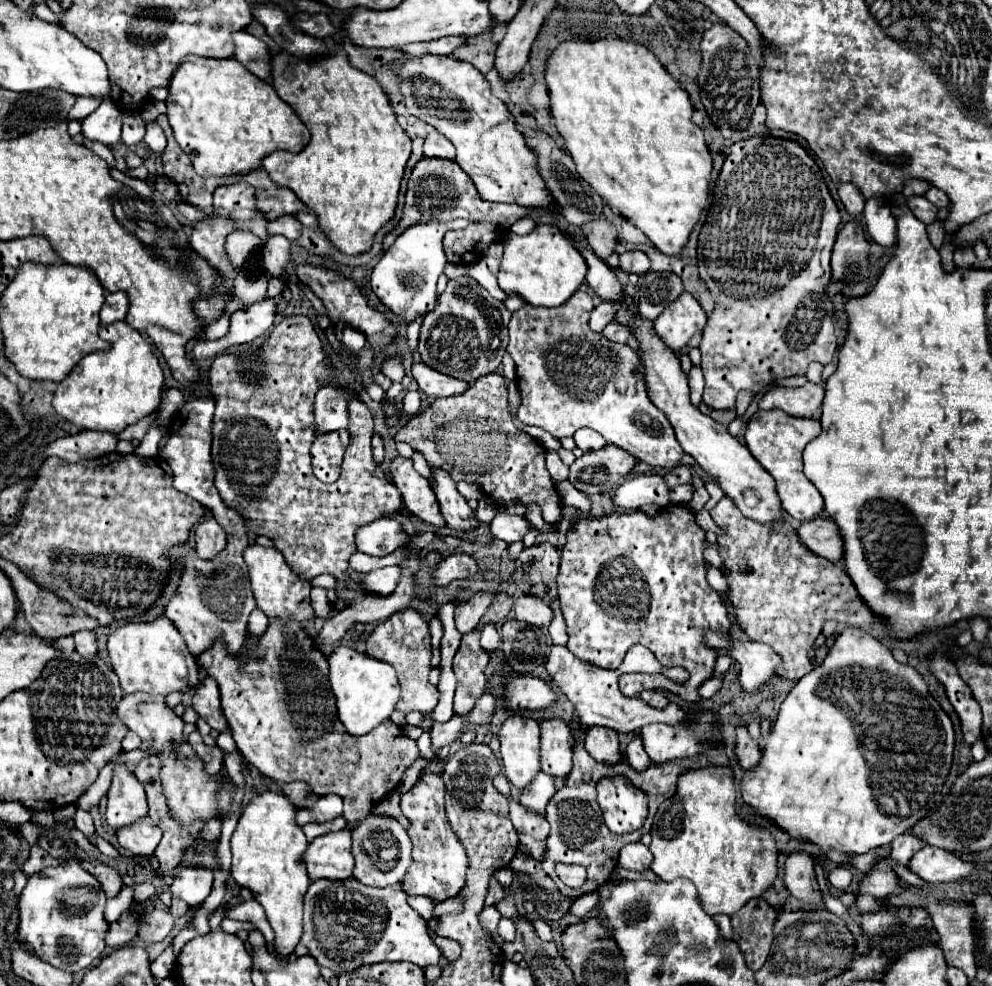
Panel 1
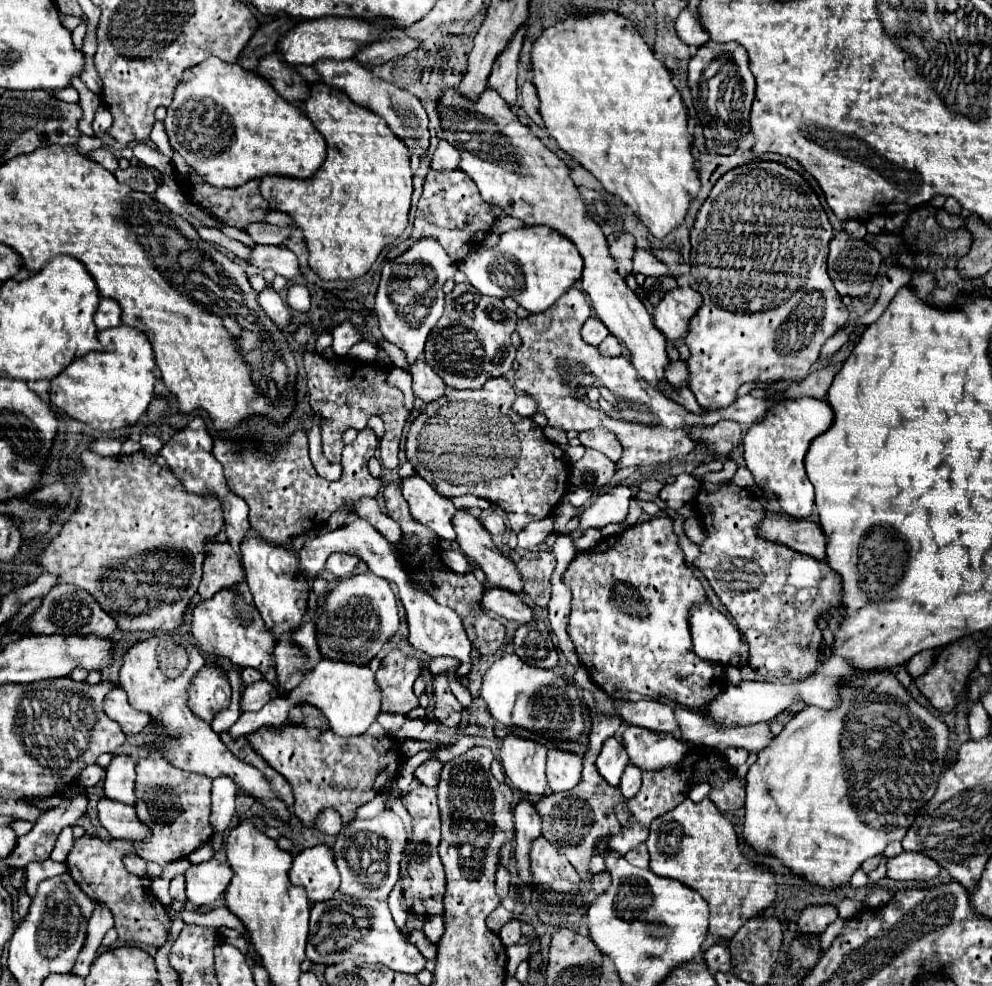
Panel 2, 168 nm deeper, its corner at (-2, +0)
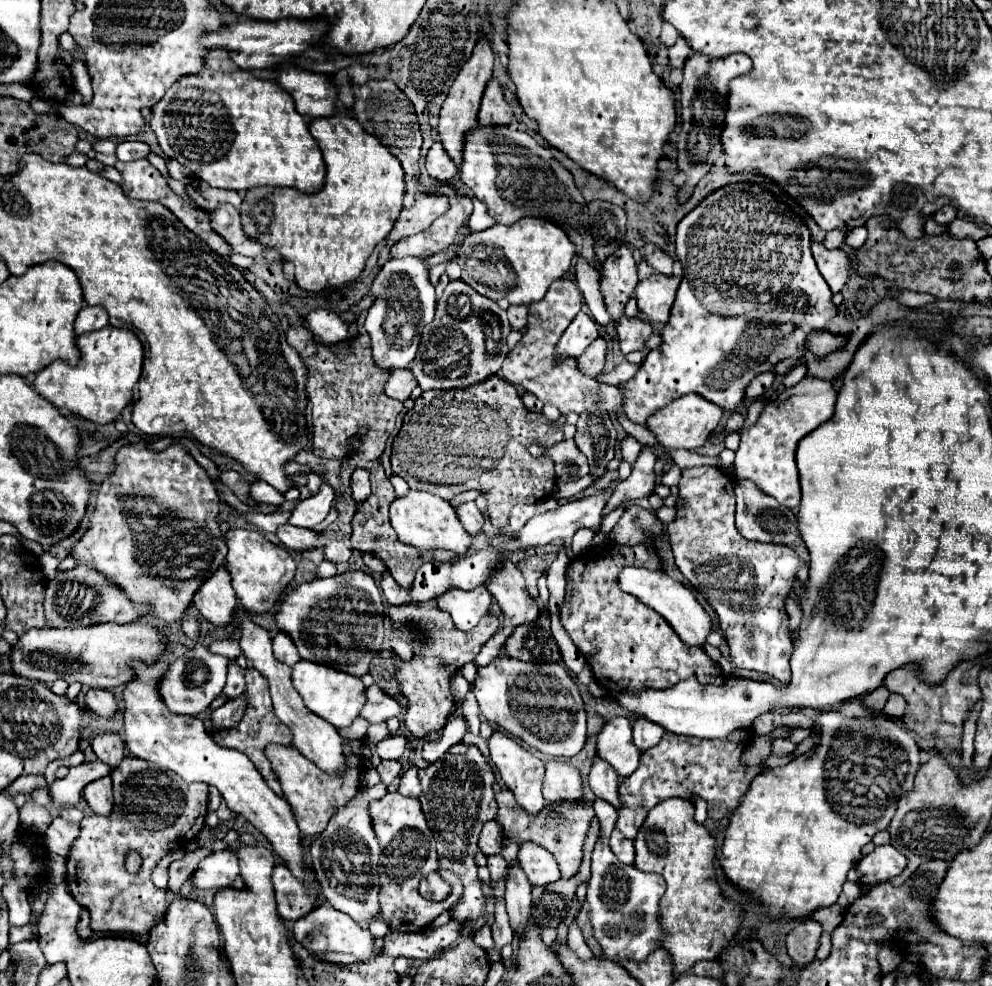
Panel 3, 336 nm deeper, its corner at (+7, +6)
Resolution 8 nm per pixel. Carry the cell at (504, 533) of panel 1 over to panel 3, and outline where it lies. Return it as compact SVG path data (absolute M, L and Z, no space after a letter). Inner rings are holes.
M466 502L466 504L460 504L456 508L456 514L460 518L460 522L464 524L466 532L470 536L476 536L478 532L482 532L482 526L484 526L484 514L474 506L474 502Z

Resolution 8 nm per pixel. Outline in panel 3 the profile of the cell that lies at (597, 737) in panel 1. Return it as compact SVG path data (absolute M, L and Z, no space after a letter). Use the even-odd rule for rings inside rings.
M594 756L592 768L590 768L590 788L596 794L596 798L608 800L610 804L614 804L618 808L620 800L618 800L618 776L616 770L606 762L600 760L600 756Z

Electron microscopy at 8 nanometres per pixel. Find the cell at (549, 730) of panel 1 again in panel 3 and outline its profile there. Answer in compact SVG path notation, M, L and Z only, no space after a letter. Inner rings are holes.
M546 762L544 774L544 798L546 802L580 800L582 798L582 778L580 770L568 762Z

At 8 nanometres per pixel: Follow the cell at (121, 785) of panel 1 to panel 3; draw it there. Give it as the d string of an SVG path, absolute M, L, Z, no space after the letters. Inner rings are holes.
M106 732L106 734L94 736L92 750L100 760L104 760L104 764L116 770L120 766L120 760L124 758L124 740L120 738L120 734Z

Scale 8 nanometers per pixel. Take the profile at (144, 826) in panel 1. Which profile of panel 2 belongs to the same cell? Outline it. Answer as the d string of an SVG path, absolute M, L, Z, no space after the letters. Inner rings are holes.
M103 796L97 804L97 812L99 812L101 826L117 840L121 838L141 840L145 838L145 834L149 834L149 828L139 822L133 806L129 804Z

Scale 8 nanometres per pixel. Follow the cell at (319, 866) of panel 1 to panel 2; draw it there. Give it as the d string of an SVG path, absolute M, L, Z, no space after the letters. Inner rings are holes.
M313 846L295 856L289 880L293 886L305 888L311 904L331 900L339 886L339 874L333 866L333 852L329 846Z

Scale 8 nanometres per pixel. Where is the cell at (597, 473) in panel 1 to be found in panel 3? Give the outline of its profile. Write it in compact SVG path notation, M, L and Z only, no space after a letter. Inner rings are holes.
M562 440L562 442L554 444L548 450L548 454L552 456L552 460L556 464L558 480L572 482L572 480L578 480L590 472L586 456L576 448L574 440Z

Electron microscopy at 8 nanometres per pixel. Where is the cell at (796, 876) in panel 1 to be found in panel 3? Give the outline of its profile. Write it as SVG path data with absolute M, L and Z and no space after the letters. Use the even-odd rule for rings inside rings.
M810 916L808 918L800 918L796 922L796 926L788 932L788 936L786 936L788 954L794 958L794 962L798 966L806 966L808 962L814 960L820 934L822 934L820 922L816 922Z

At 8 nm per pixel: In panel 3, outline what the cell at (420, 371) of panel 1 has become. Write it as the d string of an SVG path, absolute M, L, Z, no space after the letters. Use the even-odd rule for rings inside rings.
M410 368L396 370L396 372L392 372L392 376L390 376L388 384L386 384L386 394L390 398L396 398L396 400L402 402L402 400L406 400L412 394L412 390L416 386L418 384L416 384L416 378L412 376L412 370Z

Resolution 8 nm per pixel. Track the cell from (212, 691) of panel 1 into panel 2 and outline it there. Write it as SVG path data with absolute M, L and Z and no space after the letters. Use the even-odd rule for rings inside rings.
M203 666L193 676L189 686L189 698L187 698L189 710L197 718L211 722L219 710L229 706L229 702L231 702L231 688L225 670L221 670L219 666Z

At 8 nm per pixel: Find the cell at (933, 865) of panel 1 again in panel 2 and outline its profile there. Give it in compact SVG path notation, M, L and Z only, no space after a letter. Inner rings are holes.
M901 852L899 856L887 858L887 878L891 880L931 880L939 874L937 862L923 854Z

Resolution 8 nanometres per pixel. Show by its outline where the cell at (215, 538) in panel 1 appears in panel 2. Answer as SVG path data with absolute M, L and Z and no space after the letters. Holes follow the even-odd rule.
M213 542L211 554L203 564L203 580L199 584L201 600L213 598L225 588L233 588L245 580L239 554L233 552L229 542Z

